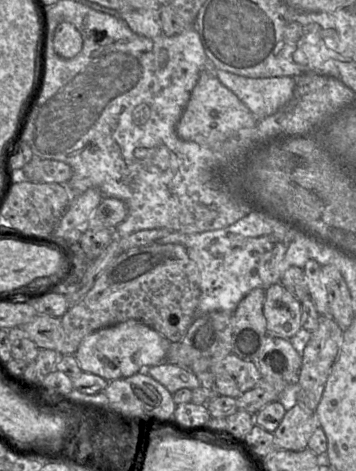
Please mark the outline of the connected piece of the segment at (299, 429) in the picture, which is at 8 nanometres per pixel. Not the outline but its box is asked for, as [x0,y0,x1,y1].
[273,403,316,450]

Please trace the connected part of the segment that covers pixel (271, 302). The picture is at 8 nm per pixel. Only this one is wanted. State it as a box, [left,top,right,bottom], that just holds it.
[263,282,302,339]

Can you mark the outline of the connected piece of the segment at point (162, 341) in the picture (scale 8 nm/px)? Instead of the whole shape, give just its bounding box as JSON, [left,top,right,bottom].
[74,320,171,381]

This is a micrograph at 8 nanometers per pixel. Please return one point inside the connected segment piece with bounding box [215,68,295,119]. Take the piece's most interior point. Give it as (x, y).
(263, 97)

